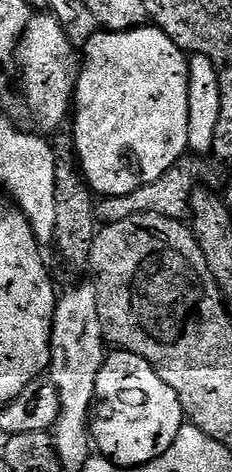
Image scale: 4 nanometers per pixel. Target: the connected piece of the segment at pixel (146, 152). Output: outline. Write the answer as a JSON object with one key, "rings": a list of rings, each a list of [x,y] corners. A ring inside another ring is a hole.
{"rings":[[[143,26],[140,28],[129,28],[127,32],[111,32],[109,30],[98,30],[98,33],[91,38],[86,44],[86,56],[84,52],[84,63],[81,65],[78,74],[78,85],[74,87],[74,99],[72,101],[72,120],[74,116],[74,129],[72,135],[74,137],[74,155],[78,162],[78,167],[83,178],[86,179],[90,186],[90,191],[99,197],[119,196],[120,194],[132,194],[132,190],[136,190],[140,186],[148,186],[148,182],[156,182],[156,178],[160,178],[172,165],[177,164],[179,160],[187,155],[190,143],[188,142],[188,86],[190,85],[190,62],[187,53],[176,46],[176,42],[172,42],[172,38],[168,38],[168,34],[164,34],[156,26]]]}

